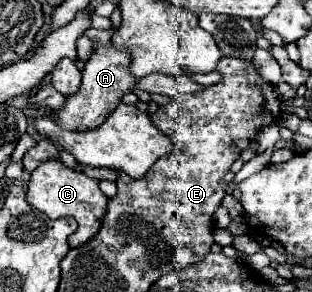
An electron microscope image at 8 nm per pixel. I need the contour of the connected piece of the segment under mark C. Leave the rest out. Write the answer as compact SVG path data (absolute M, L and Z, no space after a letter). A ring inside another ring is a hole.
M46 161L38 169L34 169L26 191L26 201L38 211L46 213L50 219L60 219L60 217L76 219L78 229L68 239L70 247L80 247L100 231L102 217L108 205L108 197L100 191L96 179L90 179L80 171L72 171L70 167L64 167L60 161Z

